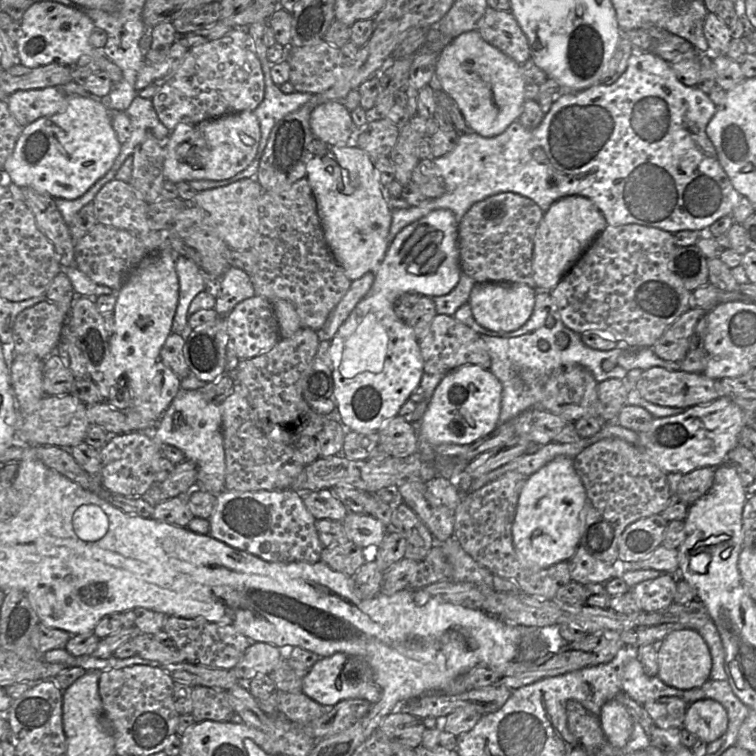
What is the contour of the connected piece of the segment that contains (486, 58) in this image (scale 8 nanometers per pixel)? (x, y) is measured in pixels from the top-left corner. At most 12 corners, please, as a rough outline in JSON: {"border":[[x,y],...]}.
{"border":[[476,29],[436,78],[469,130],[503,133],[526,101],[521,65]]}

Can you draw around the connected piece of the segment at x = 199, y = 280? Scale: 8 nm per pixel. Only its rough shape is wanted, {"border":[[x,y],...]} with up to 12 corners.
{"border":[[176,255],[179,300],[172,333],[188,324],[194,297],[205,291],[206,279],[192,260]]}

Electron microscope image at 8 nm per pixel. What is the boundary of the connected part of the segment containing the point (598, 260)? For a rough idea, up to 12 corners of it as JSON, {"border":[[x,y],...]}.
{"border":[[607,225],[550,291],[562,322],[651,348],[691,309],[673,234]]}

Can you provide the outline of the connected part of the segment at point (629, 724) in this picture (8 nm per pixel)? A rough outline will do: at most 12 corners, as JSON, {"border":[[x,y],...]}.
{"border":[[617,700],[601,708],[599,721],[608,742],[623,748],[633,719]]}

